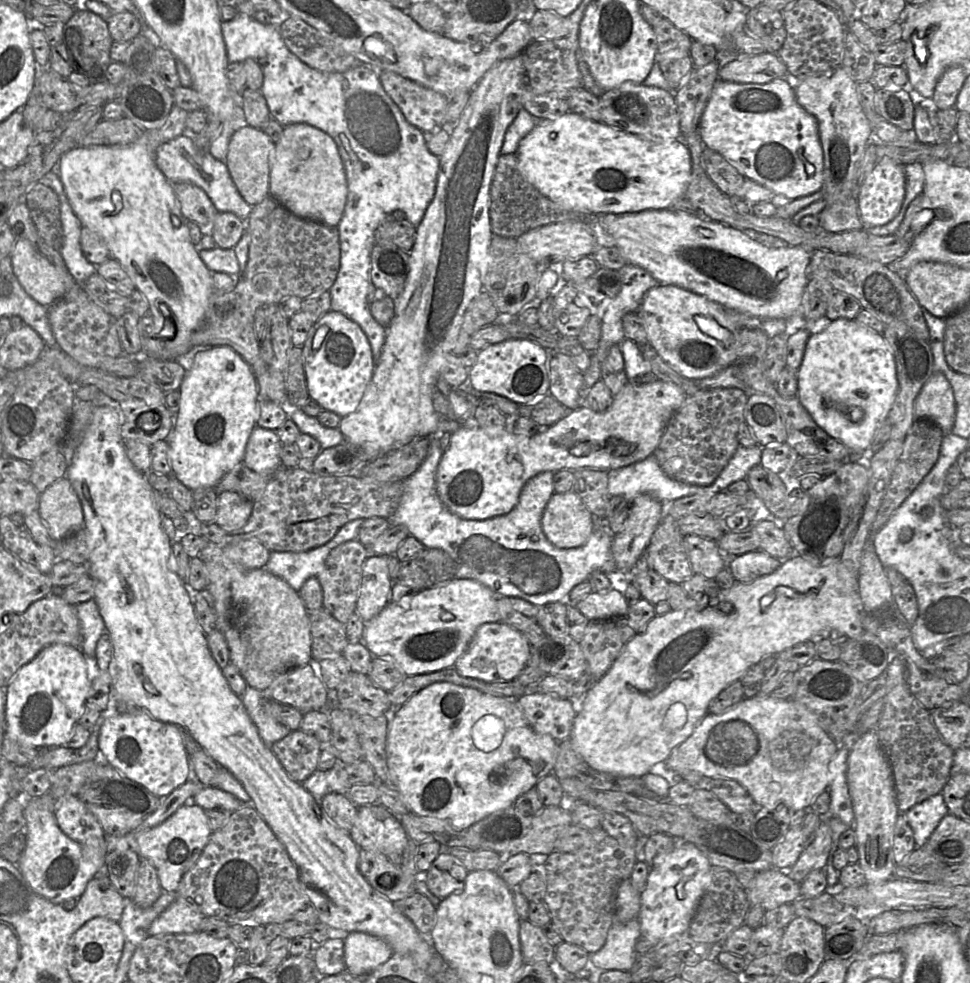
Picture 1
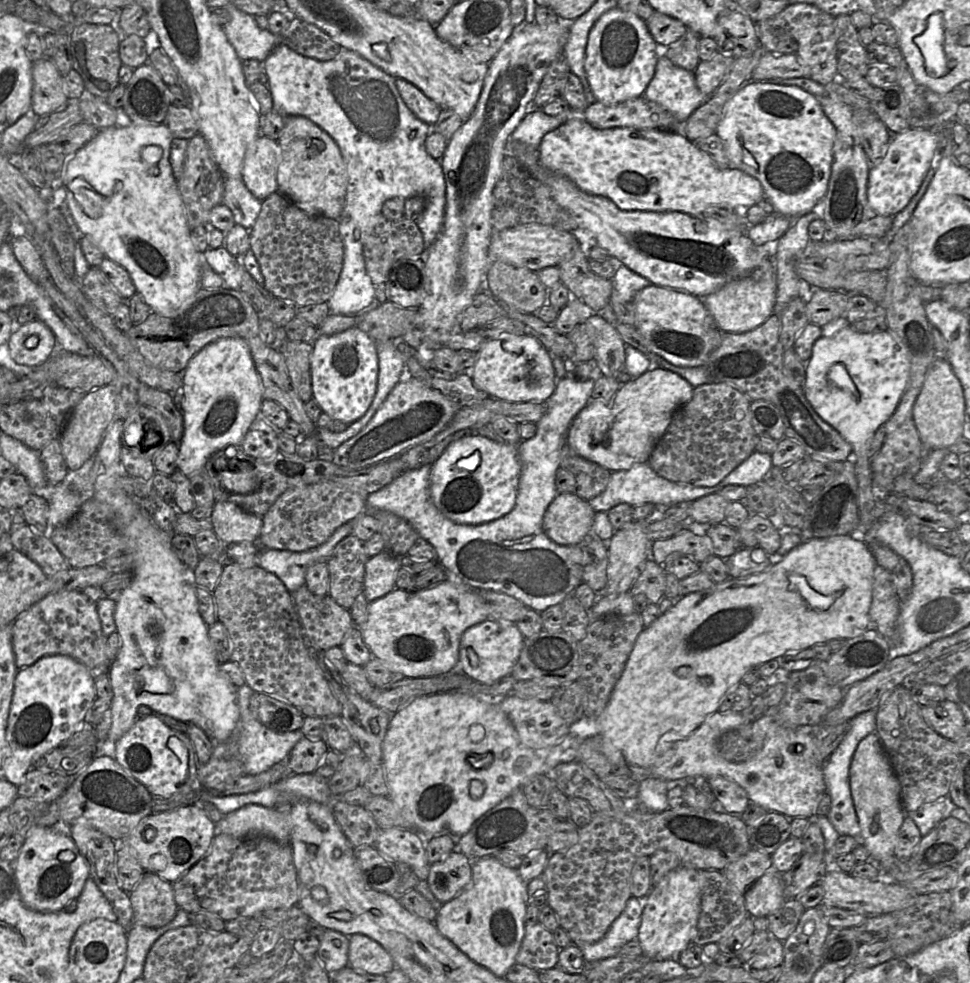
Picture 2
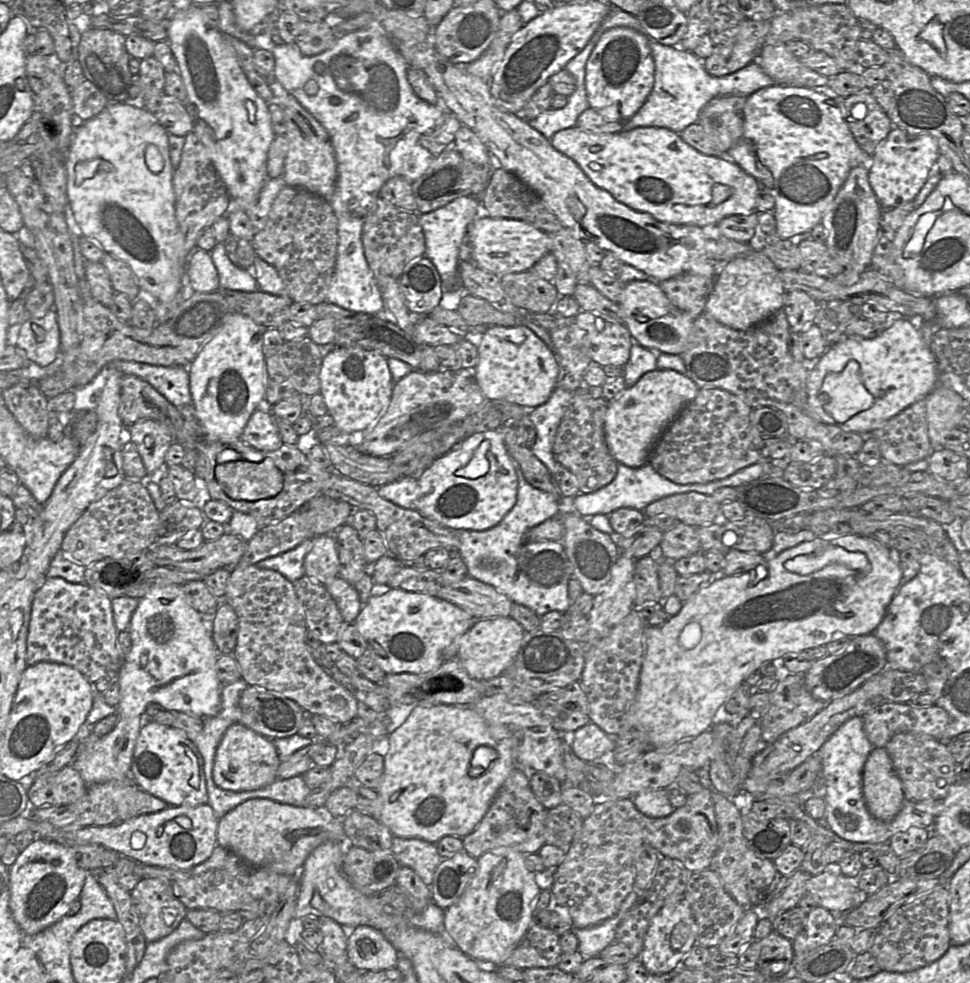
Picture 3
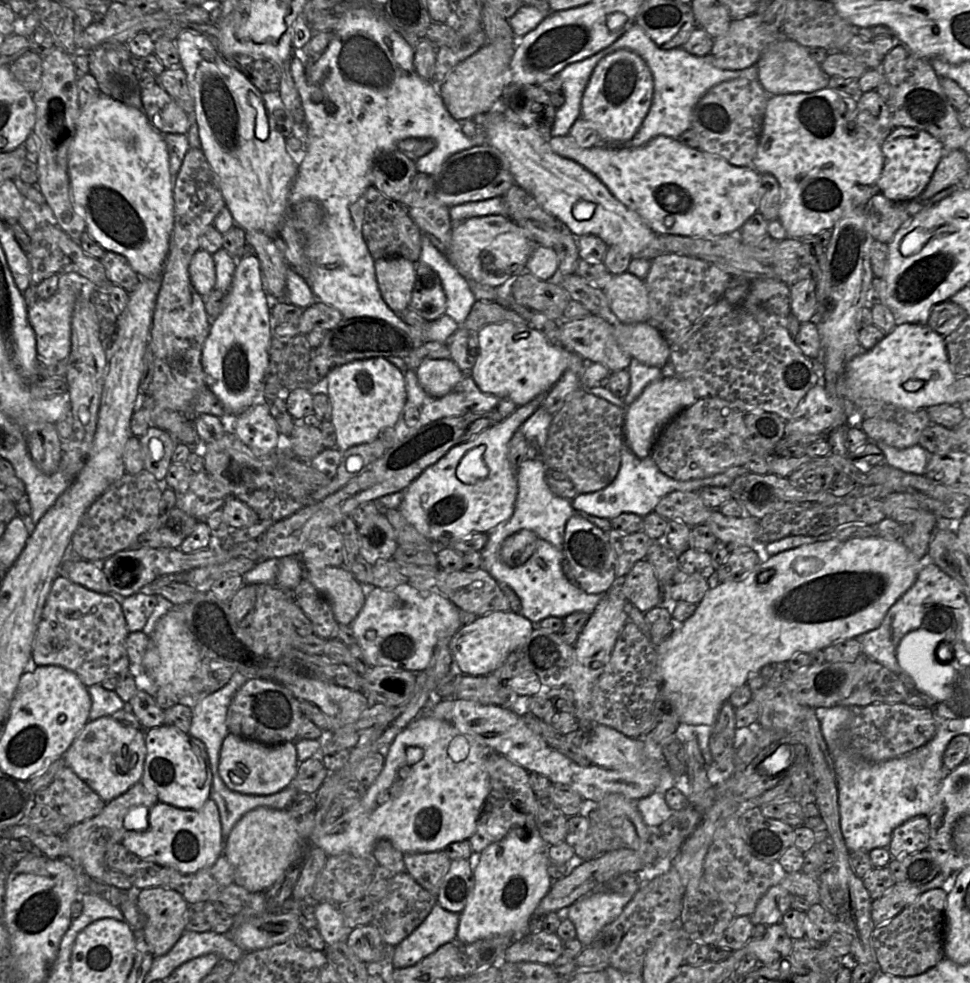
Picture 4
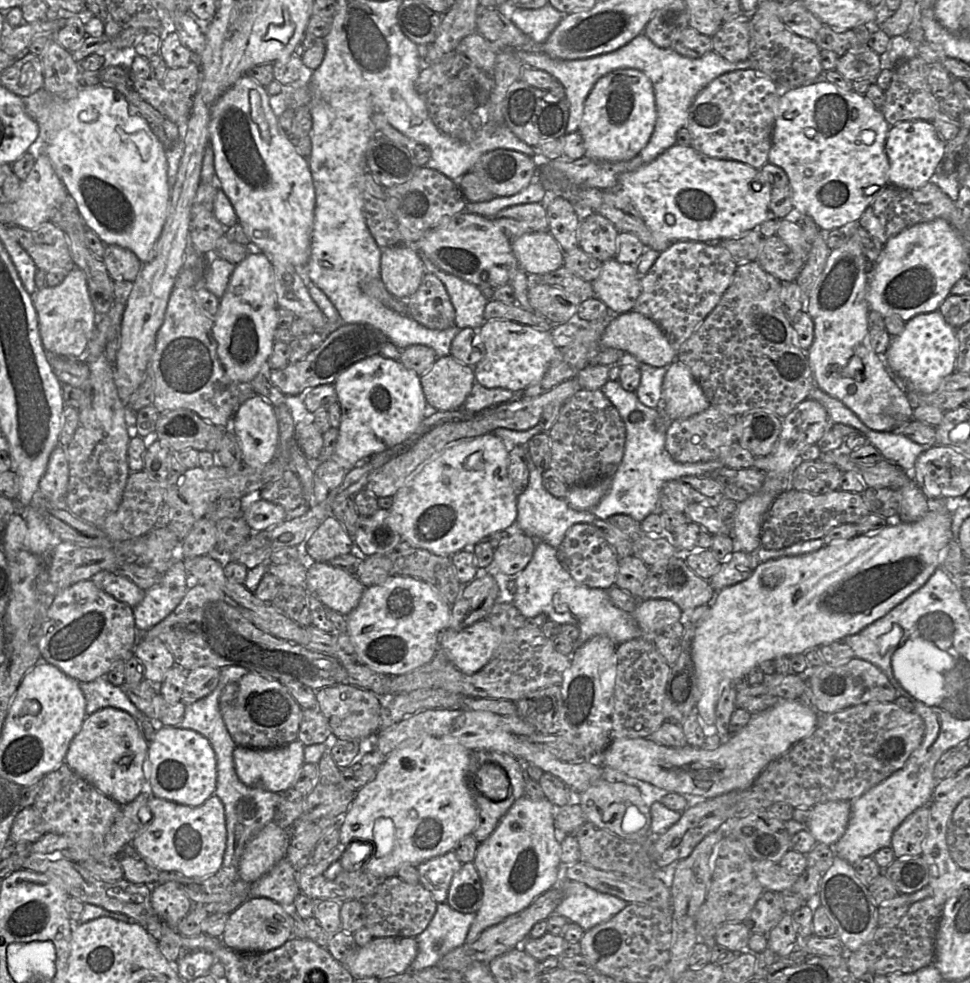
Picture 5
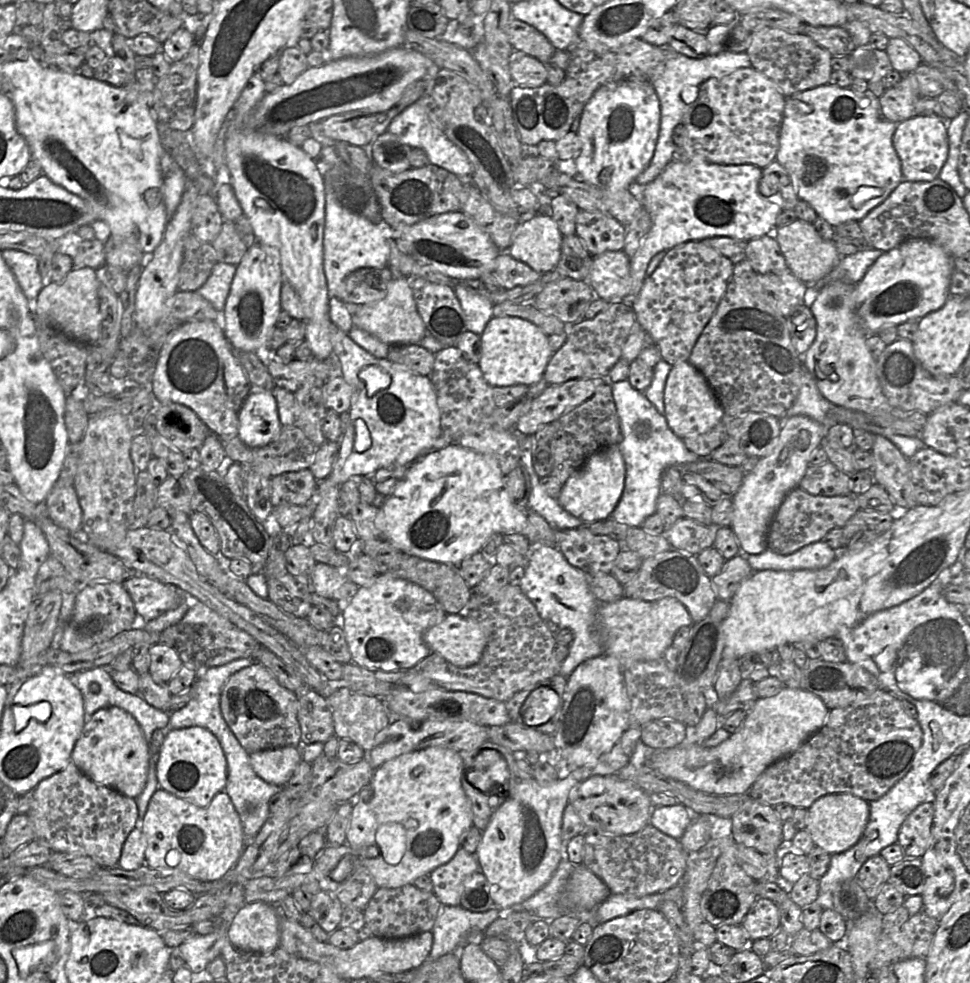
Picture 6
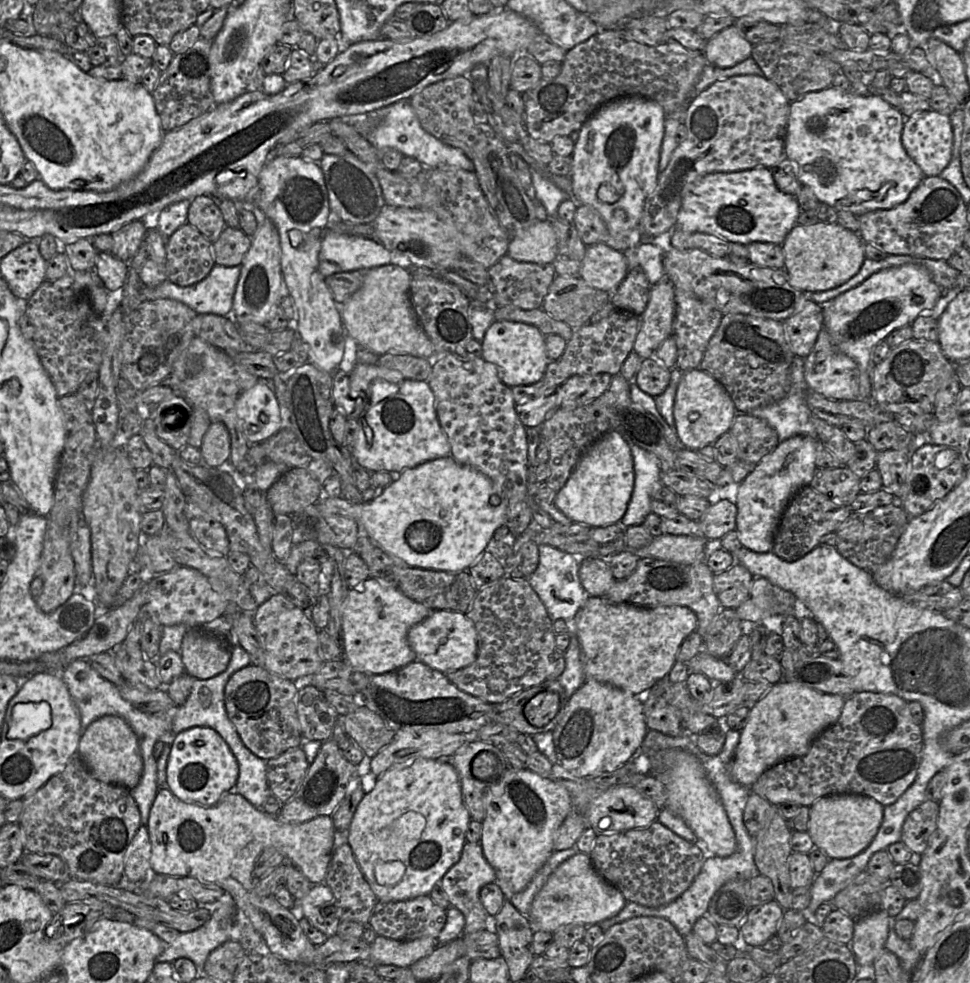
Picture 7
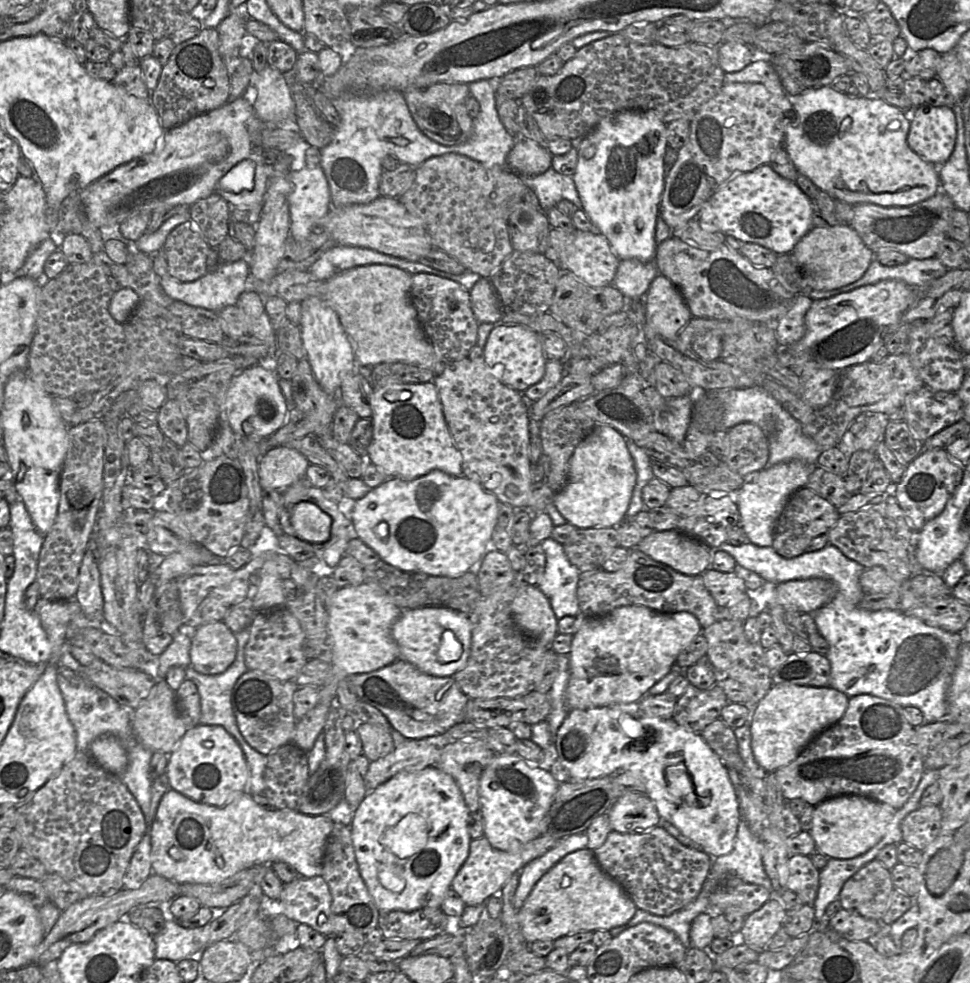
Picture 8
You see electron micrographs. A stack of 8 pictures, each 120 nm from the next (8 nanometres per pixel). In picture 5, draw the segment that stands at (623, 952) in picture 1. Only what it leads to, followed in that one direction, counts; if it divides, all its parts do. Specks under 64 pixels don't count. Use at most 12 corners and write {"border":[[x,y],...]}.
{"border":[[567,879],[555,914],[586,932],[628,904],[619,897]]}

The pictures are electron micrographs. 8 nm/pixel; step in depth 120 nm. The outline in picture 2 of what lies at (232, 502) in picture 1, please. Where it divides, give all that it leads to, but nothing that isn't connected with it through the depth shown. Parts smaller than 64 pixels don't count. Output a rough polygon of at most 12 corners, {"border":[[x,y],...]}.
{"border":[[228,501],[211,521],[224,545],[258,543],[262,517]]}

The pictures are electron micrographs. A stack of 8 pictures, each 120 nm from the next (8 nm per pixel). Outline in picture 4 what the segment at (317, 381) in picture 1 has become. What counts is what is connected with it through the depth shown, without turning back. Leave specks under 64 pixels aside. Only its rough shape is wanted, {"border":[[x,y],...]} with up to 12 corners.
{"border":[[383,357],[325,379],[340,452],[377,440],[406,402]]}

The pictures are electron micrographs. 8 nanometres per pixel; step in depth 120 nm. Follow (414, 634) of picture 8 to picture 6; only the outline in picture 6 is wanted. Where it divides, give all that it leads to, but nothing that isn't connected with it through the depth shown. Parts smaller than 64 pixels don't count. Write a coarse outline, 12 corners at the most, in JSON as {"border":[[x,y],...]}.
{"border":[[446,614],[425,632],[432,653],[458,667],[478,663],[486,637],[474,619]]}

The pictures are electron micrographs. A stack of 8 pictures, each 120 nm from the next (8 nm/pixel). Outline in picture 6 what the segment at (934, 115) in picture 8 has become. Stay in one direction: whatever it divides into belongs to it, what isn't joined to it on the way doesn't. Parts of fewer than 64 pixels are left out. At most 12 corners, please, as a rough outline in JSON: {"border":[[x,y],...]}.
{"border":[[915,115],[892,142],[903,181],[933,181],[948,157],[947,122]]}

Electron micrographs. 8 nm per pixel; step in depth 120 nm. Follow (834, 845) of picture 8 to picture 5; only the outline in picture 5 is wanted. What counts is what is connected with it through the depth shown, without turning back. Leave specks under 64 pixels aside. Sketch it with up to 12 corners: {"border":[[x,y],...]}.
{"border":[[850,801],[811,808],[807,829],[833,847],[845,833]]}

